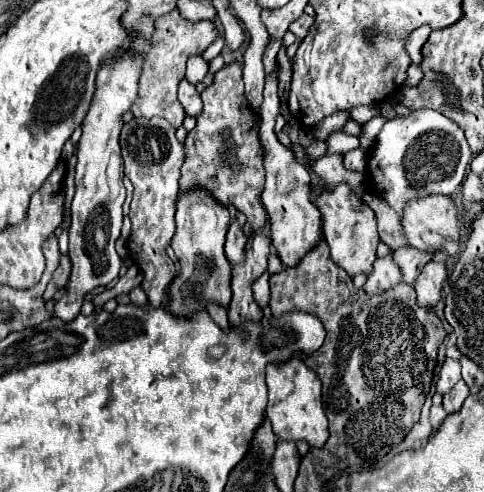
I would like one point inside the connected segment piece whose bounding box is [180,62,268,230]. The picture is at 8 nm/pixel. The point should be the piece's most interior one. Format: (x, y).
(224, 156)

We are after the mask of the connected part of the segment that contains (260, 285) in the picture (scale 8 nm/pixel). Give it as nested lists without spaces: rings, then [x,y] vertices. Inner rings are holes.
[[[264,272],[264,274],[252,284],[254,298],[256,298],[256,302],[258,302],[260,306],[268,306],[268,302],[270,302],[270,286],[268,286],[268,278],[270,278],[270,274]]]

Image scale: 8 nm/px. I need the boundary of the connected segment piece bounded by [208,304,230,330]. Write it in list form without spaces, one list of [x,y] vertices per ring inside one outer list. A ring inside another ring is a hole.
[[[212,304],[212,306],[208,306],[208,312],[210,312],[210,318],[214,318],[214,320],[218,322],[218,326],[220,326],[220,328],[224,328],[224,330],[228,330],[228,328],[230,328],[228,314],[226,314],[226,310],[224,310],[222,306]]]

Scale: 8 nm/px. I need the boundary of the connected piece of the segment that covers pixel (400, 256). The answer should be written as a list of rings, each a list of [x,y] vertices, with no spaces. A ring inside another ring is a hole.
[[[400,248],[394,252],[394,262],[400,266],[402,270],[402,280],[408,284],[408,286],[414,286],[416,284],[416,278],[420,276],[424,264],[428,260],[432,260],[434,256],[428,254],[428,252],[420,252],[416,248]]]

